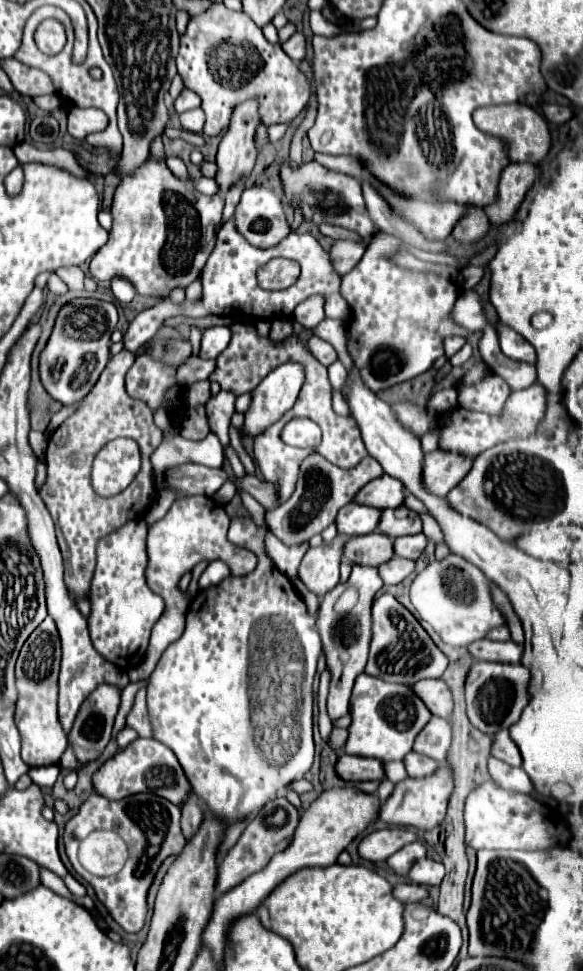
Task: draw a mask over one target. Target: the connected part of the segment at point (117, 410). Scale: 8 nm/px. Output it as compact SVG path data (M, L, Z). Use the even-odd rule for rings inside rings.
M123 349L113 355L99 377L97 385L91 393L81 401L81 407L57 427L48 440L45 463L47 466L47 481L39 489L47 509L53 517L56 537L61 550L65 571L64 580L71 595L87 597L93 569L95 569L95 547L97 541L129 519L145 517L149 505L155 499L153 485L153 469L149 463L149 455L163 441L161 429L153 423L153 413L143 401L135 401L125 391L125 373L135 361L135 353ZM117 437L129 437L137 441L141 451L141 469L135 481L115 497L99 497L91 487L91 463L97 451Z

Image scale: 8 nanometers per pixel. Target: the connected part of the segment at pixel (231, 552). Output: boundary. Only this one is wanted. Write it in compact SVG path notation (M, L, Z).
M199 495L175 501L171 505L171 509L167 511L167 515L163 519L159 519L159 523L153 523L149 527L149 535L147 535L147 555L149 555L147 557L149 559L147 585L151 587L151 591L159 593L165 599L166 606L163 615L153 627L151 643L149 643L149 649L145 653L143 663L129 671L129 679L133 683L147 679L153 673L163 649L167 649L167 645L171 641L179 639L183 633L183 623L185 623L189 599L187 599L187 595L183 595L179 591L177 583L185 573L189 573L201 561L215 561L215 559L225 561L233 575L247 575L255 569L257 557L249 549L235 547L227 539L229 521L231 519L222 506L212 505L207 497Z

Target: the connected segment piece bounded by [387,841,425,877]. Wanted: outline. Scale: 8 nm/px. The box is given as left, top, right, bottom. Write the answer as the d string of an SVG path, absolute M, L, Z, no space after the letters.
M415 841L415 843L407 843L407 847L401 847L399 851L395 851L395 853L387 859L387 865L389 865L397 875L407 877L411 865L413 865L417 859L421 859L421 857L425 857L425 847L423 847L419 841Z

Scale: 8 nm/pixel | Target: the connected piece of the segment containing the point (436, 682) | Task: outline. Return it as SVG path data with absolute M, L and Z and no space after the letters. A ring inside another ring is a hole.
M423 679L419 683L413 683L411 689L423 703L427 703L429 711L437 717L449 717L453 711L453 699L449 687L441 679Z

